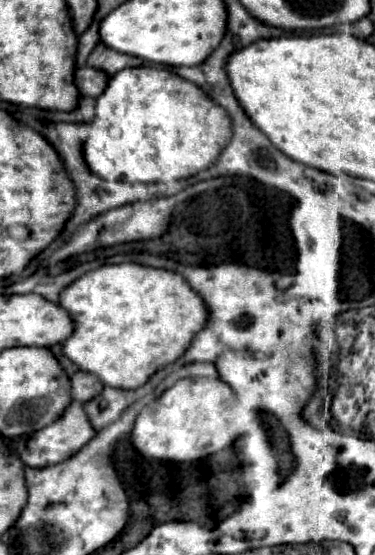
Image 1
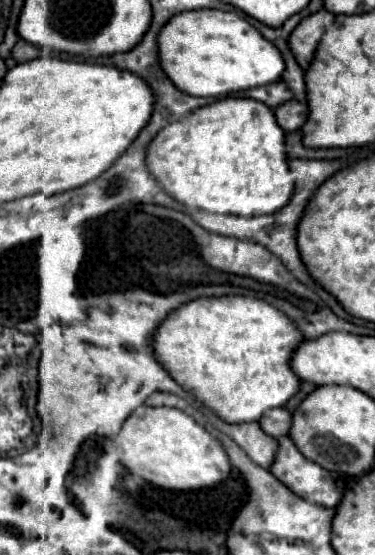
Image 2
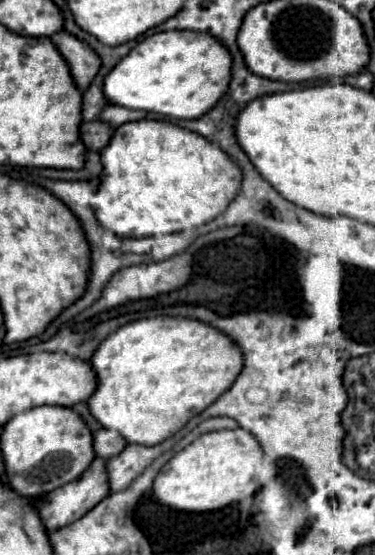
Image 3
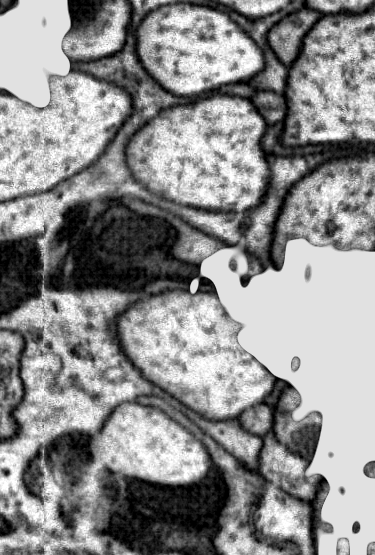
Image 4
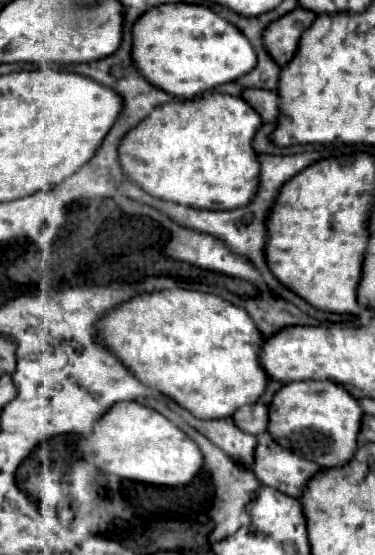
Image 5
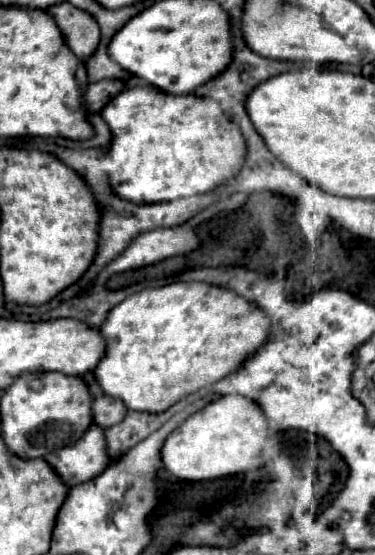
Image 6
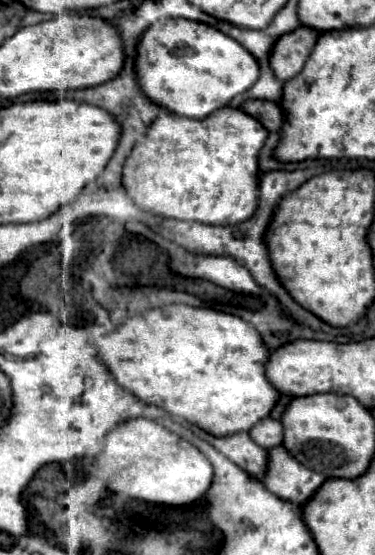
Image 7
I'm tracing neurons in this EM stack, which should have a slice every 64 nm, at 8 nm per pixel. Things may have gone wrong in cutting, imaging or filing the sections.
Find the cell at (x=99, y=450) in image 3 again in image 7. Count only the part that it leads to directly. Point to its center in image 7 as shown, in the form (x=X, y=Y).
(x=268, y=433)

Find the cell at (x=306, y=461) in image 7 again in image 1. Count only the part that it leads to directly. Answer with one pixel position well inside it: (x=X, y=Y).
(x=25, y=390)

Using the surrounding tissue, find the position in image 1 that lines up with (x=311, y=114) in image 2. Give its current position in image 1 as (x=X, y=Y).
(x=76, y=77)

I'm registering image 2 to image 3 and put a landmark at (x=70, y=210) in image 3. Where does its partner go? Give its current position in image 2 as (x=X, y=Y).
(x=309, y=188)

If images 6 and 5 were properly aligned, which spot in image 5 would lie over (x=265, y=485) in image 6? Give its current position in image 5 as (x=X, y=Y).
(x=89, y=489)

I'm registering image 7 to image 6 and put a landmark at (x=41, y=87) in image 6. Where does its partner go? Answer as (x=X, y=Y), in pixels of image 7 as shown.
(x=333, y=109)

